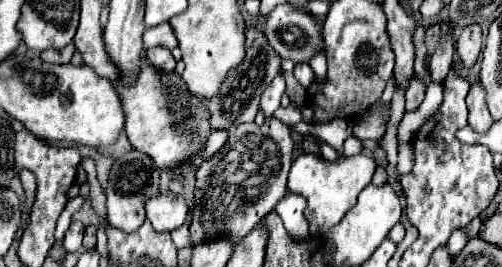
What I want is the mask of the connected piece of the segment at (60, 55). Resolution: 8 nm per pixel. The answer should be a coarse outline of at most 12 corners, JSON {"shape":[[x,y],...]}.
{"shape":[[73,44],[63,50],[41,52],[41,60],[49,64],[67,64],[75,52]]}

